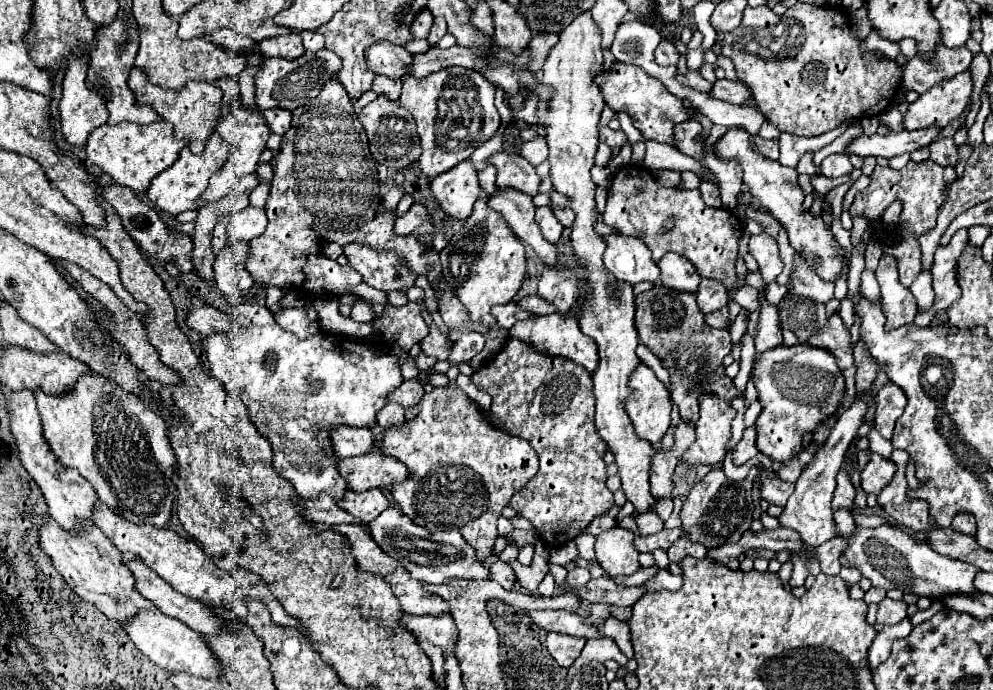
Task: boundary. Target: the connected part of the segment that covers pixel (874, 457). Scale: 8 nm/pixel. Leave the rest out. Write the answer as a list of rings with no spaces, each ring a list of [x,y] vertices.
[[[870,454],[870,460],[860,474],[864,492],[878,494],[894,478],[894,472],[896,472],[896,464],[892,460],[886,460],[878,454]]]

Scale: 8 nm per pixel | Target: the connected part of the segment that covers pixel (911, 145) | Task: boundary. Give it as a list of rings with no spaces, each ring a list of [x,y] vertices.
[[[926,128],[926,130],[916,130],[916,132],[908,132],[908,130],[902,130],[902,132],[888,132],[884,136],[878,136],[878,134],[872,134],[872,136],[858,136],[854,138],[844,154],[856,154],[856,156],[884,156],[884,158],[892,158],[892,156],[898,156],[898,154],[904,154],[904,152],[914,152],[918,148],[924,148],[928,144],[934,142],[934,138],[938,136],[938,128]]]

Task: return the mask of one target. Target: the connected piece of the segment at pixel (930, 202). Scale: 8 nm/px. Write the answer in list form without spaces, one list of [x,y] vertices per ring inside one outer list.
[[[928,160],[928,162],[920,162],[920,164],[908,162],[902,170],[892,170],[890,166],[876,166],[870,178],[872,178],[870,186],[856,194],[856,198],[850,206],[850,214],[852,216],[862,214],[872,222],[876,218],[880,218],[894,200],[902,200],[904,212],[900,214],[900,226],[910,228],[912,232],[916,232],[916,236],[922,236],[922,232],[928,232],[936,226],[938,208],[946,200],[946,190],[952,184],[952,180],[956,178],[956,170],[950,166],[946,166],[946,168],[938,166],[932,160]]]

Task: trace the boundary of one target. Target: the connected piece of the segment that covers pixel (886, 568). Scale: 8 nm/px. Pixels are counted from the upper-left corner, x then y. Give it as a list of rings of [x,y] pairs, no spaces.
[[[856,526],[854,534],[846,538],[848,546],[840,554],[840,564],[846,568],[856,568],[864,578],[872,582],[872,586],[880,586],[884,590],[898,588],[902,592],[912,592],[918,598],[926,596],[930,600],[936,600],[952,594],[952,592],[964,592],[972,594],[976,588],[972,588],[972,580],[976,576],[976,568],[972,564],[952,560],[948,556],[942,556],[930,548],[926,542],[918,542],[912,534],[904,532],[898,526],[878,526],[878,528],[860,528]]]

